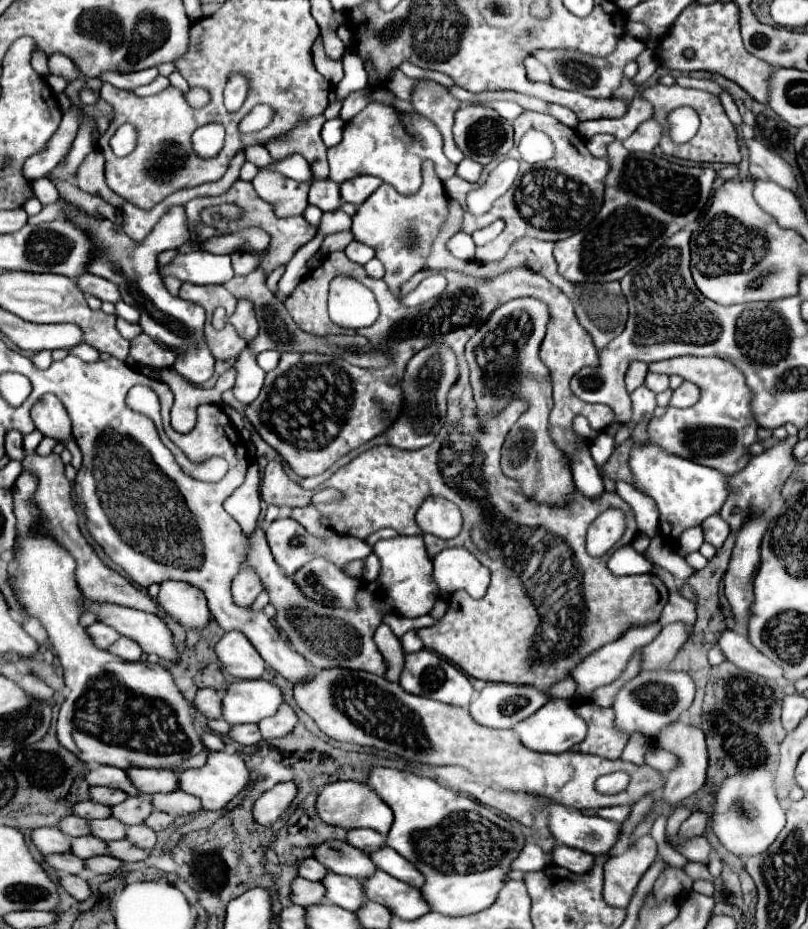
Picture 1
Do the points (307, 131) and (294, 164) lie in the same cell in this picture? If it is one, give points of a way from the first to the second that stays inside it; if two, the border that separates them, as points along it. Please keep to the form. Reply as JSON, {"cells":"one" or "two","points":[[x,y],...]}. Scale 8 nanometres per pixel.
{"cells":"two","points":[[274,161],[279,161],[279,159],[285,159],[289,155],[298,153],[305,157],[310,164],[313,180]]}

